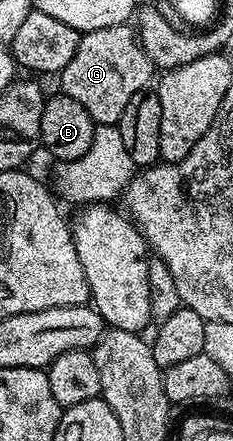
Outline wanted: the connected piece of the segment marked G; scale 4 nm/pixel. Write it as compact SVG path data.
M122 25L84 32L79 41L79 49L75 49L75 57L71 57L70 63L59 72L60 79L60 90L75 101L79 101L79 105L83 105L83 109L87 109L94 124L117 125L120 124L123 117L123 109L127 109L127 101L131 101L131 97L135 97L135 93L146 90L154 82L155 68L145 50L142 49L141 40L137 38L134 28Z

